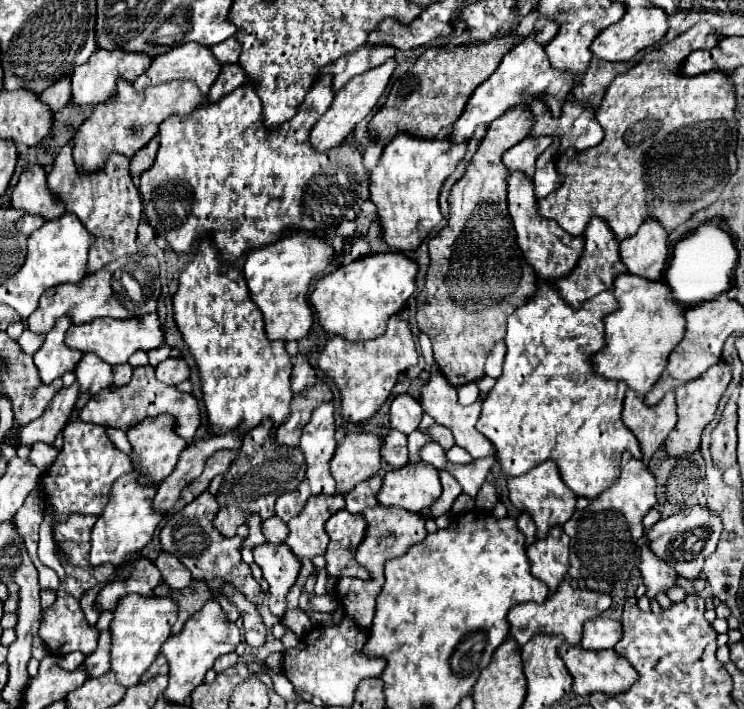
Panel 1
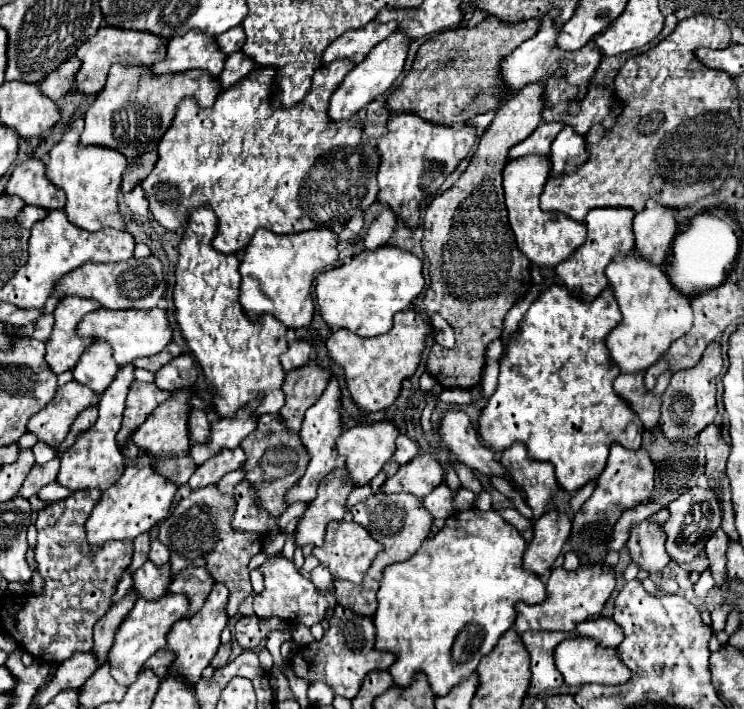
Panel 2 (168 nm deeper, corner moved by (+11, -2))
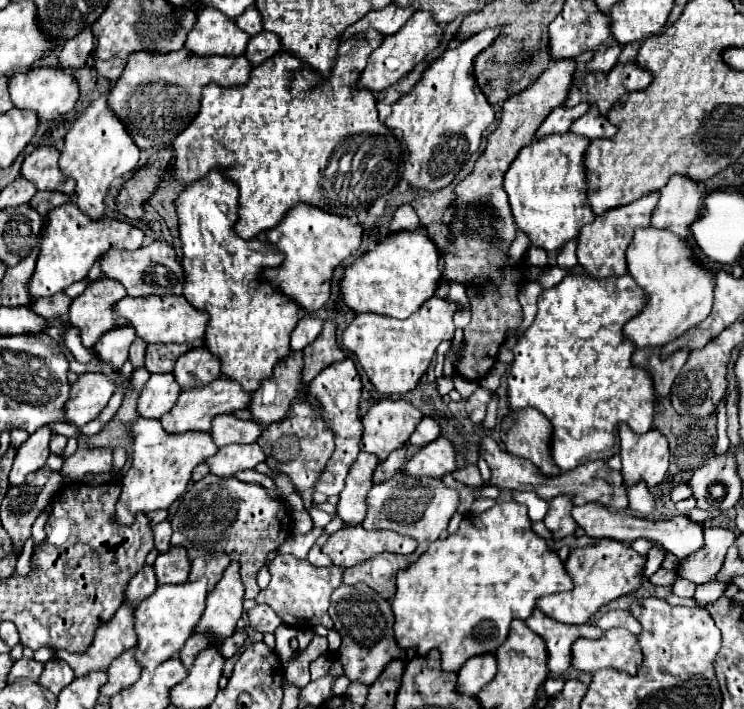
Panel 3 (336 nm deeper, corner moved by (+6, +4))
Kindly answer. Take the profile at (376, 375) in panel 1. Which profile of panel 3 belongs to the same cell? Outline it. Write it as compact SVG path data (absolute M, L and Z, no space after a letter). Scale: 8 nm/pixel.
M431 298L425 306L421 306L417 314L411 314L405 322L379 314L359 314L343 332L343 344L359 358L377 392L385 396L405 394L413 390L421 376L427 372L437 346L443 340L453 340L453 314L461 306L461 302L451 302L447 298Z

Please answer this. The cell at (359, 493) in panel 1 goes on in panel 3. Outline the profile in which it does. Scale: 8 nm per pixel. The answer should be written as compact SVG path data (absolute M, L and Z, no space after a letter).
M399 448L385 462L381 462L377 466L375 474L373 474L373 482L375 484L381 484L381 482L393 478L397 472L401 472L403 466L405 466L405 462L407 462L407 456L405 454L407 454L407 448Z

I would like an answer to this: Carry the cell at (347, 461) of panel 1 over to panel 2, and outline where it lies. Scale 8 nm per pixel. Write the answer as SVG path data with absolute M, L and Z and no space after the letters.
M376 422L376 424L362 424L354 426L342 432L338 438L338 454L346 456L346 470L352 486L364 486L368 484L384 466L386 460L392 458L392 452L396 450L394 440L398 436L398 430L392 422Z

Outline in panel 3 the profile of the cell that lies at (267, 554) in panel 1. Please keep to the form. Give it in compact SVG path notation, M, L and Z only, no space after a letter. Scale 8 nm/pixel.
M277 554L267 564L267 568L271 572L271 582L263 592L257 594L255 600L259 604L271 606L285 624L289 624L297 630L311 630L317 624L323 624L325 628L333 630L333 620L327 614L329 596L341 584L343 568L337 568L337 566L317 568L317 566L309 564L307 560L299 560L295 556L283 556L283 554Z

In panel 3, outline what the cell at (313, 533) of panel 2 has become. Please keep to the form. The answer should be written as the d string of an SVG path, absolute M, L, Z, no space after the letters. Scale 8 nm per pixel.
M361 452L349 470L345 490L337 504L337 514L345 520L347 526L357 526L367 514L367 494L373 486L373 472L379 464L379 458L369 452Z

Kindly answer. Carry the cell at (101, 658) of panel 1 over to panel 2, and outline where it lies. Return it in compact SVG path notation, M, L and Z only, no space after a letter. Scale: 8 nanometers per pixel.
M132 590L126 594L126 598L122 598L118 604L114 604L96 624L94 628L94 646L92 646L92 654L96 656L96 660L100 664L106 662L108 658L108 648L112 646L112 636L116 634L116 624L120 620L124 620L124 616L130 612L132 604L136 600L132 600Z

